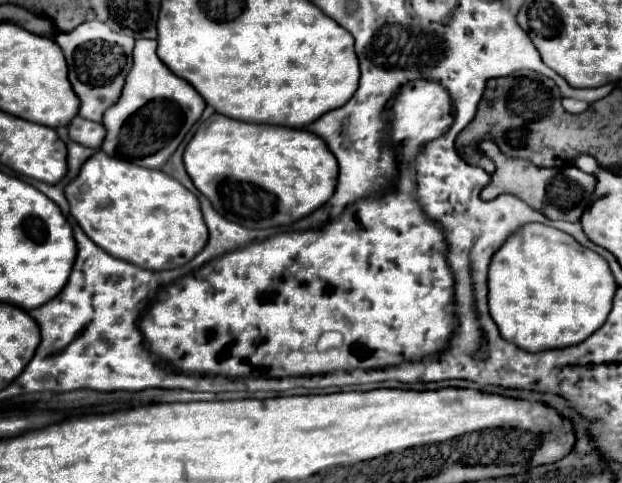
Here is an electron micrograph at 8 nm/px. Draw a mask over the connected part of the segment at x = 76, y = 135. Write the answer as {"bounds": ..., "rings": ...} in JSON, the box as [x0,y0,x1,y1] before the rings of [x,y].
{"bounds":[68,116,106,148],"rings":[[[76,116],[68,126],[68,134],[74,142],[80,142],[88,148],[100,148],[106,138],[106,128],[98,122]]]}

